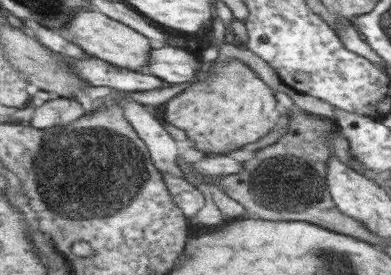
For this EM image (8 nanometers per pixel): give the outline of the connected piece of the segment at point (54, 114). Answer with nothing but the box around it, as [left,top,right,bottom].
[30,96,86,129]

